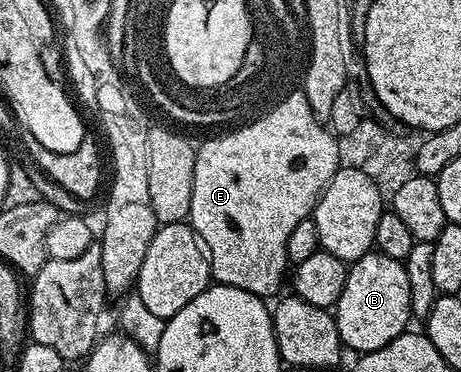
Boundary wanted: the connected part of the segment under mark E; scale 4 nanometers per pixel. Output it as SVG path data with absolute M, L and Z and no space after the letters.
M296 90L280 101L278 105L268 112L265 120L246 129L246 132L230 132L223 136L203 139L196 148L196 170L194 171L194 181L192 182L192 206L188 223L193 228L194 233L202 240L203 245L210 258L210 274L217 283L236 286L240 290L248 290L253 296L270 298L270 295L282 284L282 275L287 275L288 261L286 258L286 243L288 234L296 230L296 225L305 220L311 219L318 199L322 197L322 191L328 186L331 178L338 173L340 161L338 159L339 137L330 131L323 121L319 120L312 106L308 106L308 98L305 93Z

